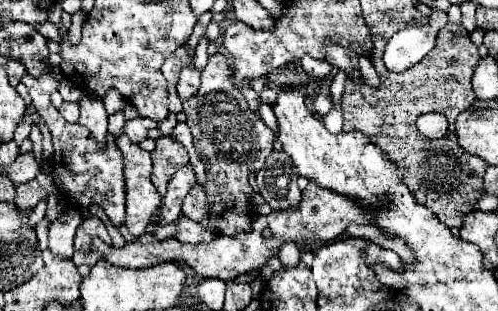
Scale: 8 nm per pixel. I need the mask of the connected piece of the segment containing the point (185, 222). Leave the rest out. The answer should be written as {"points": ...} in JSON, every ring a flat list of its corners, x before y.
{"points":[[179,216,177,218,179,224,179,232,175,234,175,238,179,238,181,242,211,242,215,238,215,232,209,232,207,228,201,228,199,222,187,218,187,216]]}

